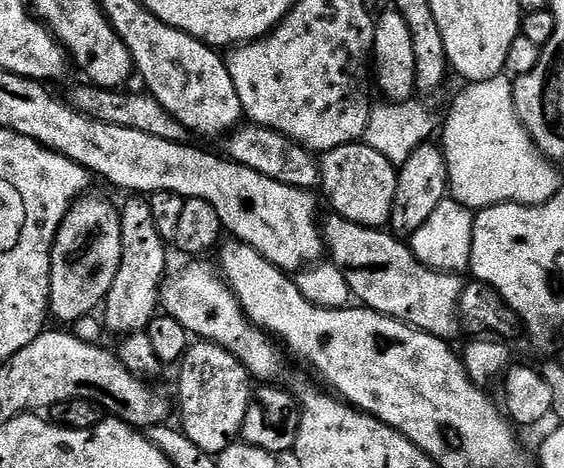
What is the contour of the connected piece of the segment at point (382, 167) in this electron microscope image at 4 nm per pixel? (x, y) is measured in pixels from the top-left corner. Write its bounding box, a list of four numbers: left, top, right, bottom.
[319,142,398,229]

